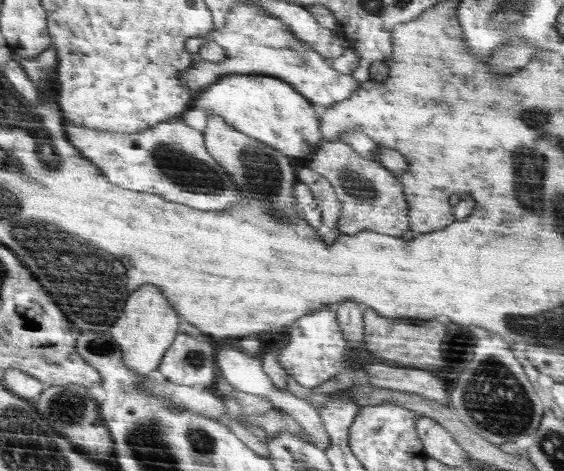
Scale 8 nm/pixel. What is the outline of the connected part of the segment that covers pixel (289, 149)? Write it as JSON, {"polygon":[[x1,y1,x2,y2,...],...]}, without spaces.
{"polygon":[[226,74,193,96,191,108,213,112,207,116,222,116,230,127,268,144,285,156,305,158,321,146,319,116,313,106,307,102,307,97,293,90,288,81,277,77]]}

